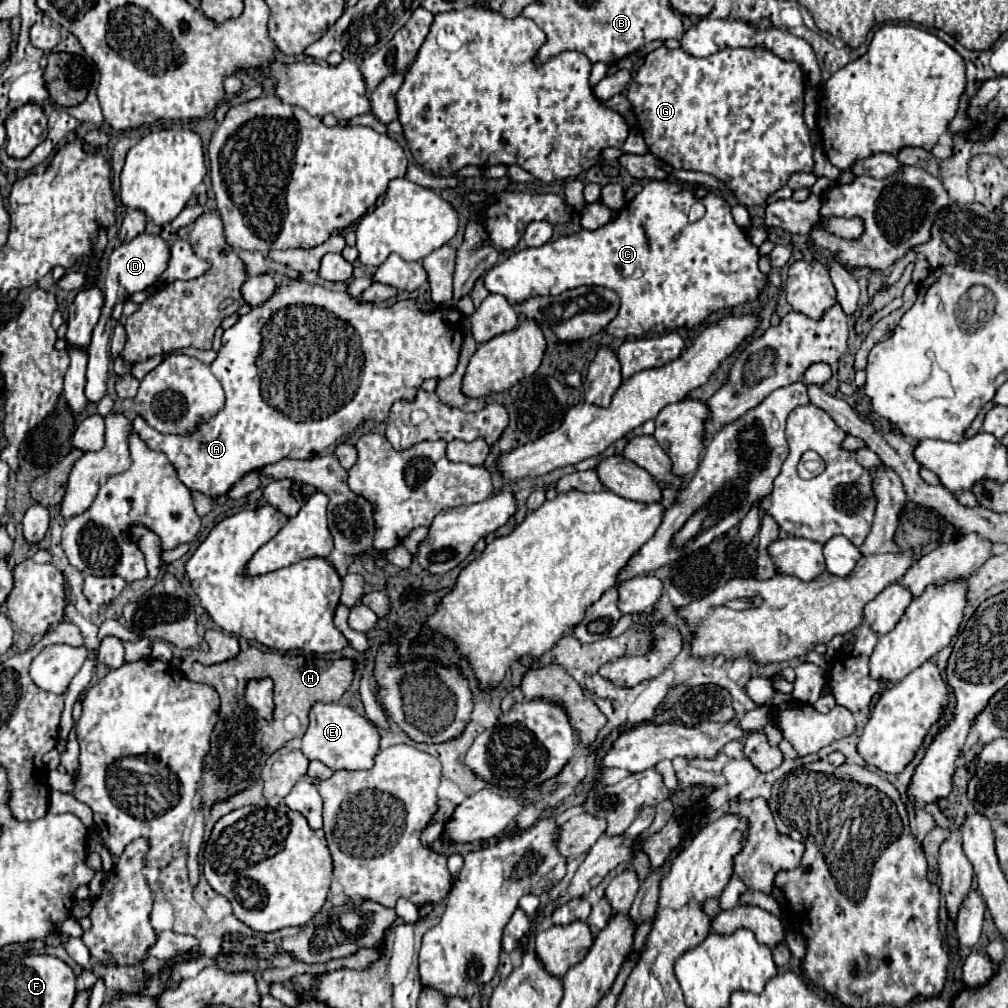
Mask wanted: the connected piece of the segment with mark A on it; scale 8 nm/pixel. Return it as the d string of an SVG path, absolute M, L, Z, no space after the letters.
M279 282L277 294L273 294L269 302L251 308L249 314L241 316L241 320L223 334L223 344L211 364L211 372L225 390L225 408L209 422L201 422L199 430L191 436L159 434L141 416L135 418L133 430L141 434L151 450L169 456L179 472L179 480L189 490L197 490L215 500L227 494L247 472L261 470L281 458L313 458L361 422L385 422L395 400L413 400L423 380L447 378L455 372L465 338L463 330L463 316L457 308L435 306L425 312L417 300L399 300L385 308L359 304L343 290L329 292L323 286L307 282Z

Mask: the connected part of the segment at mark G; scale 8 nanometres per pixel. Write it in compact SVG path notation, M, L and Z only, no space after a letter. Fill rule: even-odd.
M661 46L647 54L627 88L627 98L647 148L675 170L695 170L719 178L747 208L763 204L767 196L787 186L791 174L813 172L813 148L803 120L803 96L805 76L801 66L775 56L763 46L727 48L709 58L693 58L681 48L667 50Z

